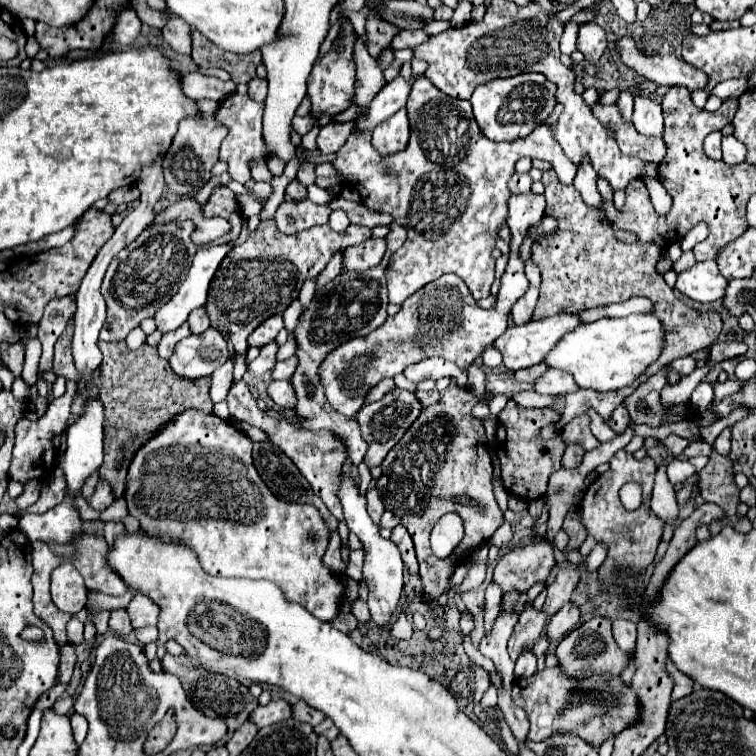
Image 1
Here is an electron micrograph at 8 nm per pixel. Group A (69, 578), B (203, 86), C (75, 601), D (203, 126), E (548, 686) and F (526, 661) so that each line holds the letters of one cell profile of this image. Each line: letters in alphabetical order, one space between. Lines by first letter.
A C
B
D
E
F

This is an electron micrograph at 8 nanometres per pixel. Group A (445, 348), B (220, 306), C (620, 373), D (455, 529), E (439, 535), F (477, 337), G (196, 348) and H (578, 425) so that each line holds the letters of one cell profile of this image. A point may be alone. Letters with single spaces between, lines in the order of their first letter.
A F
B
C
D E
G
H

